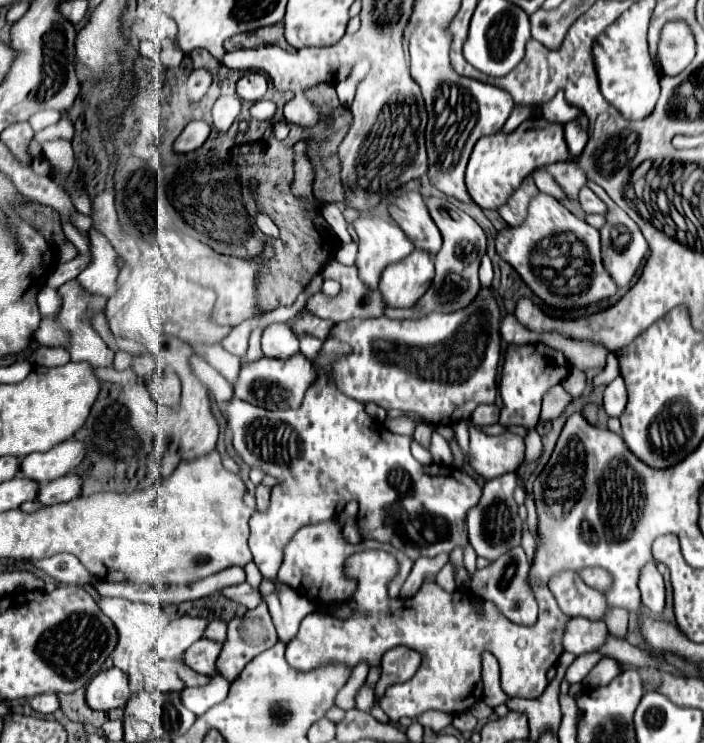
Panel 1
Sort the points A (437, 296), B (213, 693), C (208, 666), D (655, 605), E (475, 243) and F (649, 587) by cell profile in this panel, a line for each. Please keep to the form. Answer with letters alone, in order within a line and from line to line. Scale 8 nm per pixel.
A E
B
C
D F

